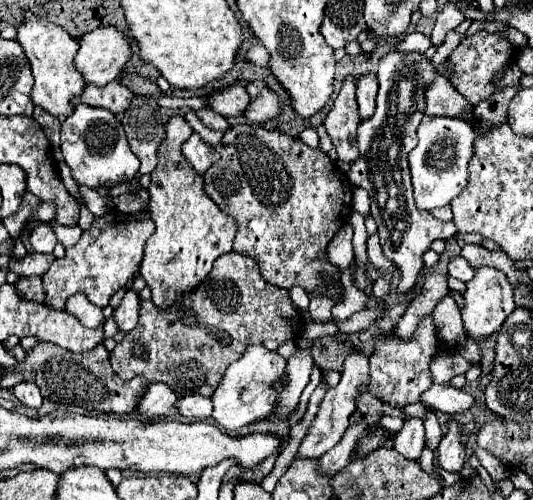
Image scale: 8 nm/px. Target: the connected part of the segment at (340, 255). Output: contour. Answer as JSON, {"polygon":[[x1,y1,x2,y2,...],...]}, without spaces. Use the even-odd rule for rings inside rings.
{"polygon":[[345,223,345,227,341,227,341,231,337,233,337,239,329,243,329,259,333,259,333,263,337,263,337,267,341,269,345,269,353,261,351,237,353,237,353,227]]}

